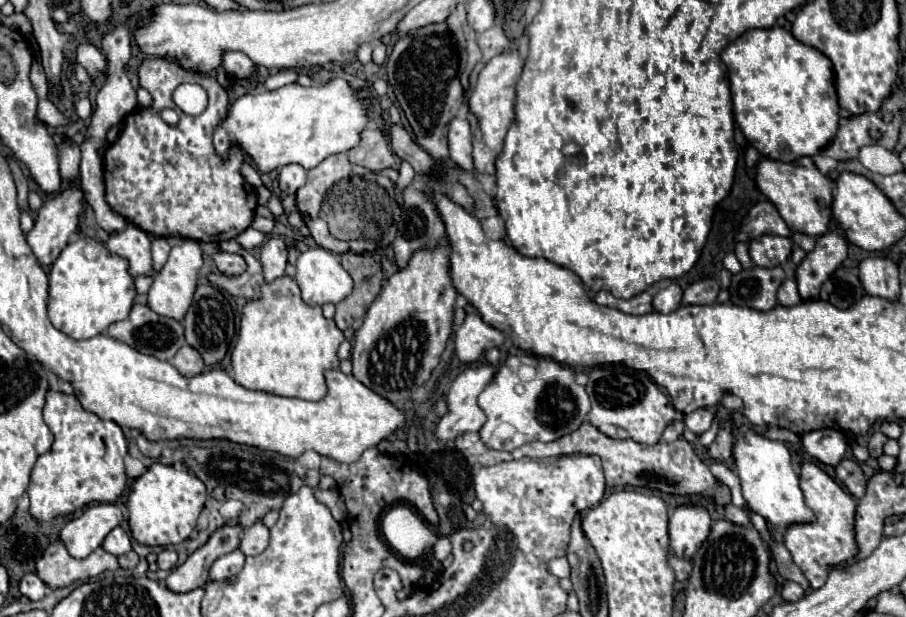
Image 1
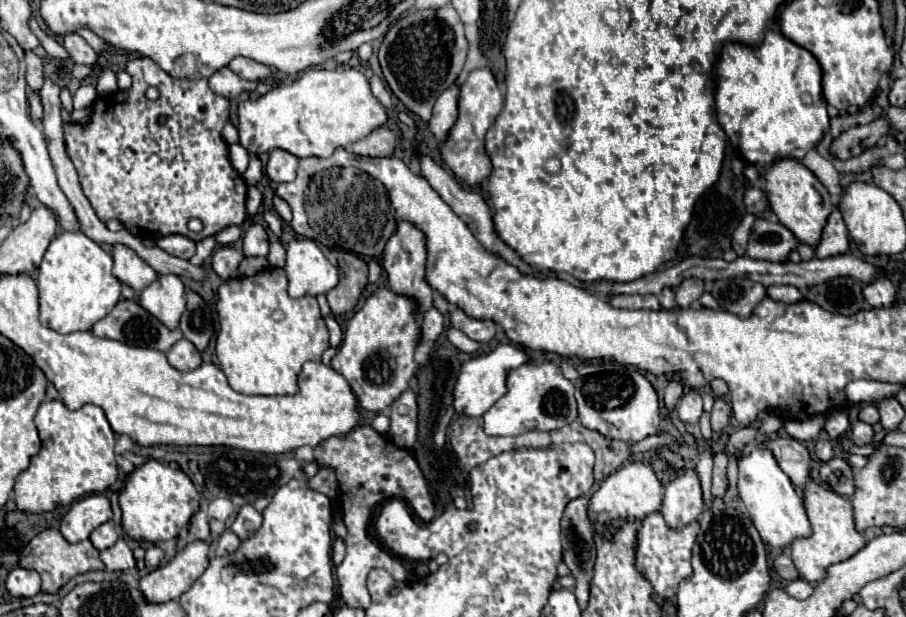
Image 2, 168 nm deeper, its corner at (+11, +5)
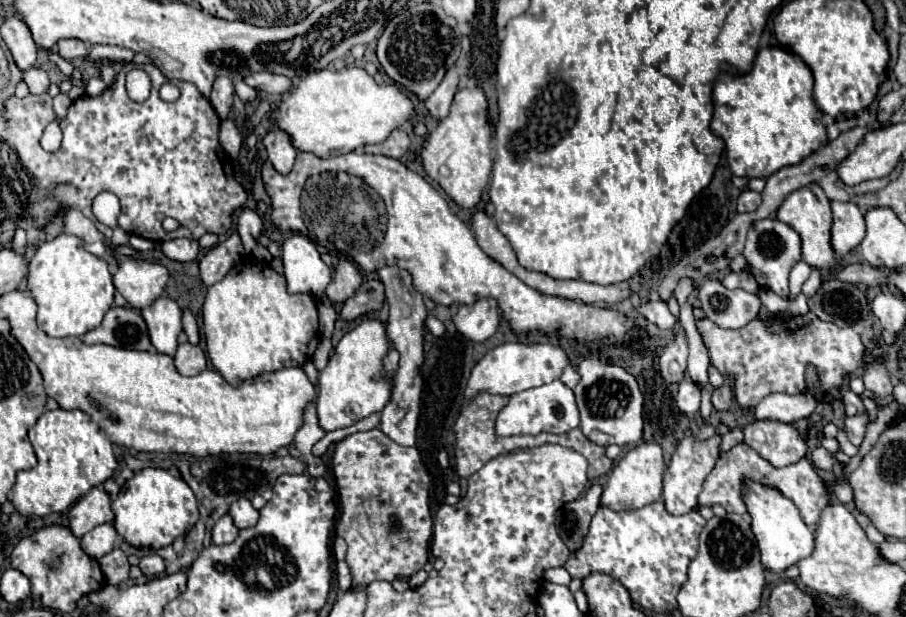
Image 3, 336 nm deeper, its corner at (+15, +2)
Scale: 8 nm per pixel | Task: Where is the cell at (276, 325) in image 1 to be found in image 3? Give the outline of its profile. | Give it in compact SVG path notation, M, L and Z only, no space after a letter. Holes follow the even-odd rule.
M253 262L243 268L233 268L221 282L207 290L203 304L203 324L207 336L207 352L215 370L235 388L245 380L263 372L275 372L289 366L303 366L319 344L319 322L315 300L309 294L287 294L285 278L271 266Z

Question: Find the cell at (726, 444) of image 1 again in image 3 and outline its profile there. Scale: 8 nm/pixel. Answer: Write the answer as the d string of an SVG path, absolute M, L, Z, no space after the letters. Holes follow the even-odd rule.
M723 384L721 388L713 390L711 402L713 402L713 408L717 412L725 412L731 406L731 402L733 402L733 390L731 390L731 386L729 384Z

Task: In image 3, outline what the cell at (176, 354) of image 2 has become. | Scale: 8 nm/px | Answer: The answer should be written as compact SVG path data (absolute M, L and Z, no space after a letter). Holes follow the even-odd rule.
M189 342L179 344L173 360L175 360L175 368L181 376L195 376L207 368L207 360L205 360L203 350L199 346L189 344Z

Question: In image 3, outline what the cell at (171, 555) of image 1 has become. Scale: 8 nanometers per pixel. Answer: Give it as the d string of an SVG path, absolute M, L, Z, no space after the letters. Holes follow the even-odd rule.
M147 554L141 558L139 568L147 578L153 578L153 576L159 576L165 572L165 562L159 554Z

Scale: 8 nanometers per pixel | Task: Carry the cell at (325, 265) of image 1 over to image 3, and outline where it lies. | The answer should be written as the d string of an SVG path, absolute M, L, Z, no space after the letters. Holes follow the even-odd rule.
M293 234L283 242L281 252L287 292L321 298L331 280L331 270L321 260L315 244L303 234Z

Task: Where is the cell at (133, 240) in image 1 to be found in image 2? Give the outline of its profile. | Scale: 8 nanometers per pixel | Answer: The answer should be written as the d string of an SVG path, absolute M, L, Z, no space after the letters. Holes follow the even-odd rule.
M115 245L113 247L113 275L129 285L133 291L143 291L147 285L151 285L159 273L155 269L151 269L141 257L137 257L137 253L133 253L129 247L125 245Z

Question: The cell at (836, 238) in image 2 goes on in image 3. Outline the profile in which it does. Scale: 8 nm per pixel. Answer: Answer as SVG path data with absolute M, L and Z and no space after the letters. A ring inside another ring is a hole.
M831 202L833 226L831 226L831 246L835 254L845 256L853 250L865 236L865 220L859 206L853 202Z

